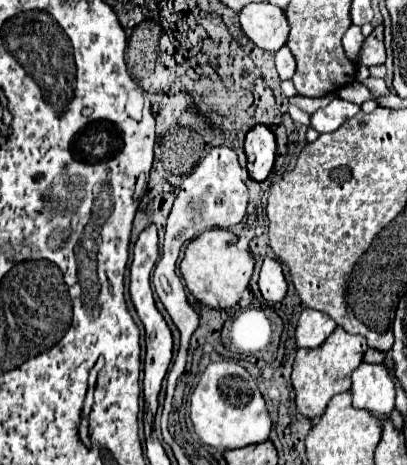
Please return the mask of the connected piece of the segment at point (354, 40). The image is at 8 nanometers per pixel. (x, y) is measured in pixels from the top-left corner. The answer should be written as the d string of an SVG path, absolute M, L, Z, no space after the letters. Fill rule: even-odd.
M352 26L344 38L342 38L342 46L344 46L344 54L348 54L348 58L352 62L358 62L358 52L360 52L360 46L364 42L364 36L360 32L360 26Z

